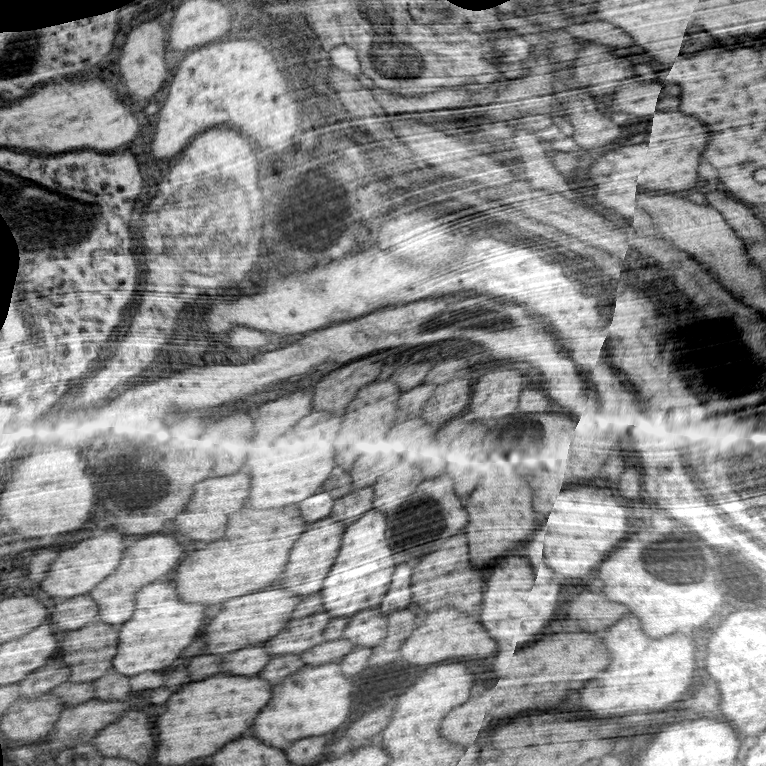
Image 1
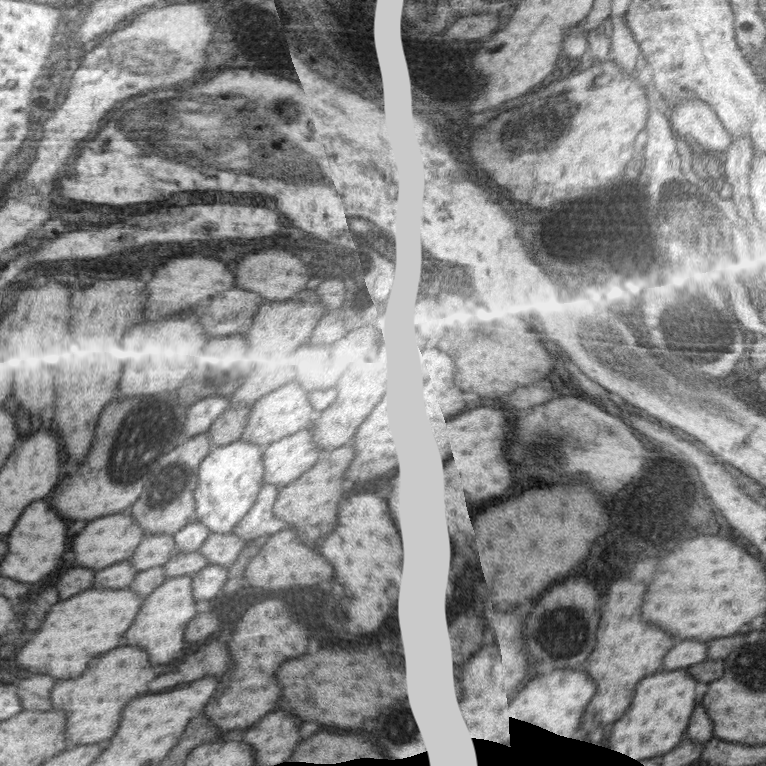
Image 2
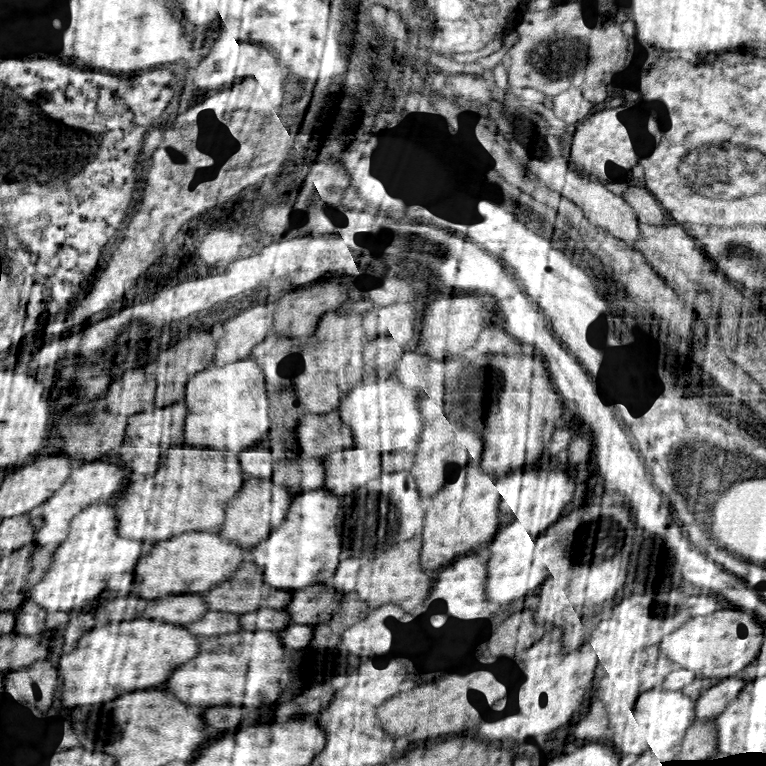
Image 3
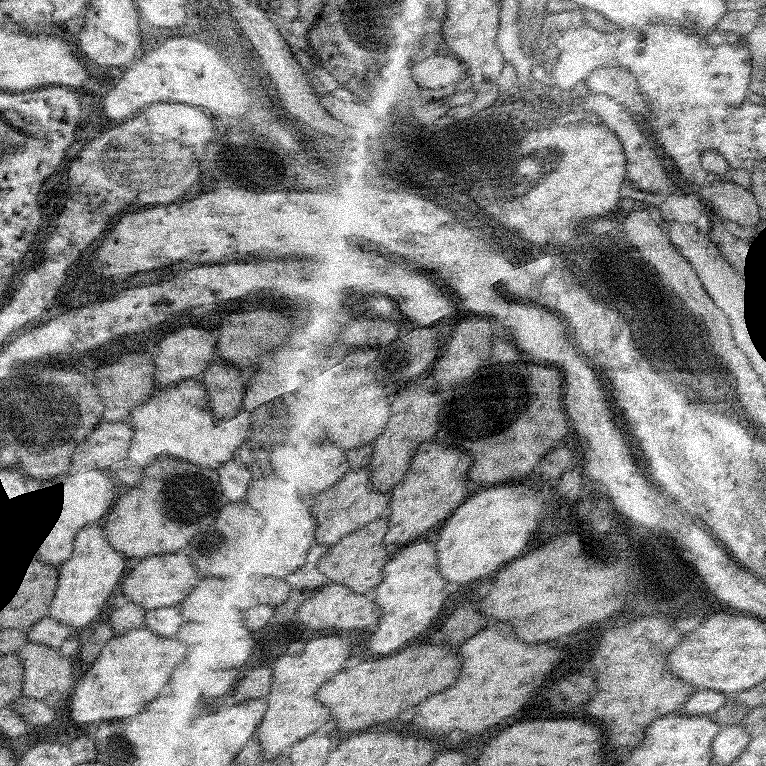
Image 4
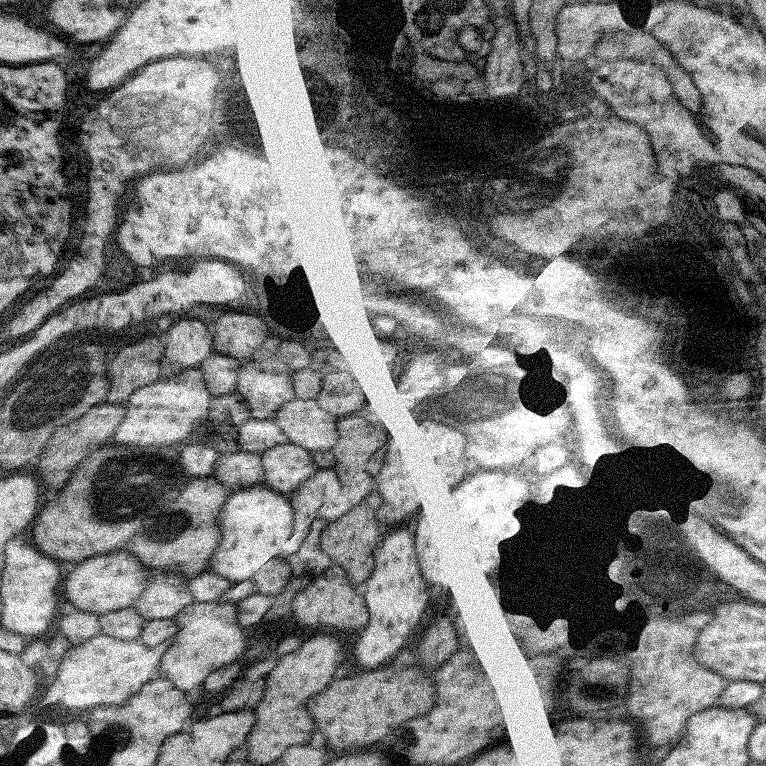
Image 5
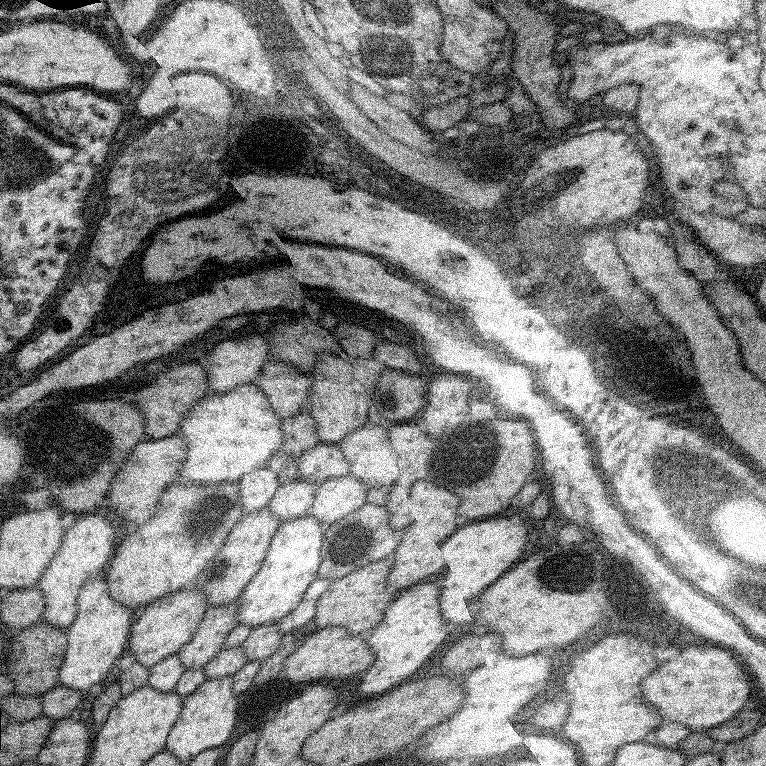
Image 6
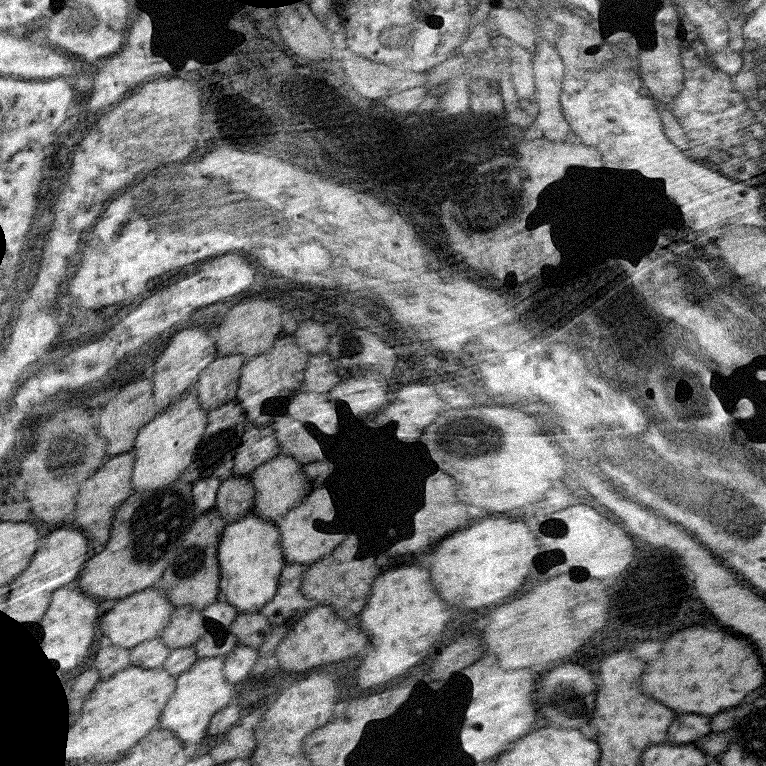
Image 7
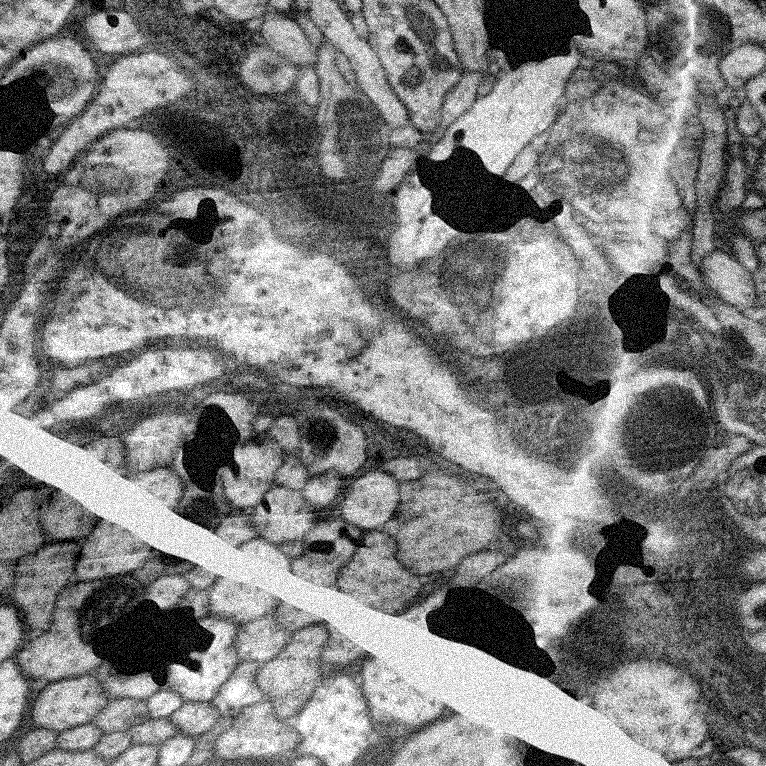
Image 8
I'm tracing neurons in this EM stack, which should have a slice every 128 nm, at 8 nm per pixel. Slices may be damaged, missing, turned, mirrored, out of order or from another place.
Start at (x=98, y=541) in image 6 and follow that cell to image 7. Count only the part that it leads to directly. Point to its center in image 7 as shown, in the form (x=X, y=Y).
(x=59, y=562)

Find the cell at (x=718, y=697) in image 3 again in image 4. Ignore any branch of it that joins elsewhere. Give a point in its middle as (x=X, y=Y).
(x=733, y=739)

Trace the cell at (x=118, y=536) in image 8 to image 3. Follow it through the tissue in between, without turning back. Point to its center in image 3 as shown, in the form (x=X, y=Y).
(x=227, y=406)

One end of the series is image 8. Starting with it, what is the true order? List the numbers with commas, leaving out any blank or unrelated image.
8, 2, 7, 5, 4, 6, 1, 3

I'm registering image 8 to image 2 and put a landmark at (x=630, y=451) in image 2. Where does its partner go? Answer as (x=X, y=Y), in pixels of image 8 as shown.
(x=584, y=579)

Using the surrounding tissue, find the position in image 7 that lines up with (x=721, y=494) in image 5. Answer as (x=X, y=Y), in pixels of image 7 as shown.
(x=732, y=518)

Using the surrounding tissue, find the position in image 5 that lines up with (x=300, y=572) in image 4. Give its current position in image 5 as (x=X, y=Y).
(x=311, y=544)

